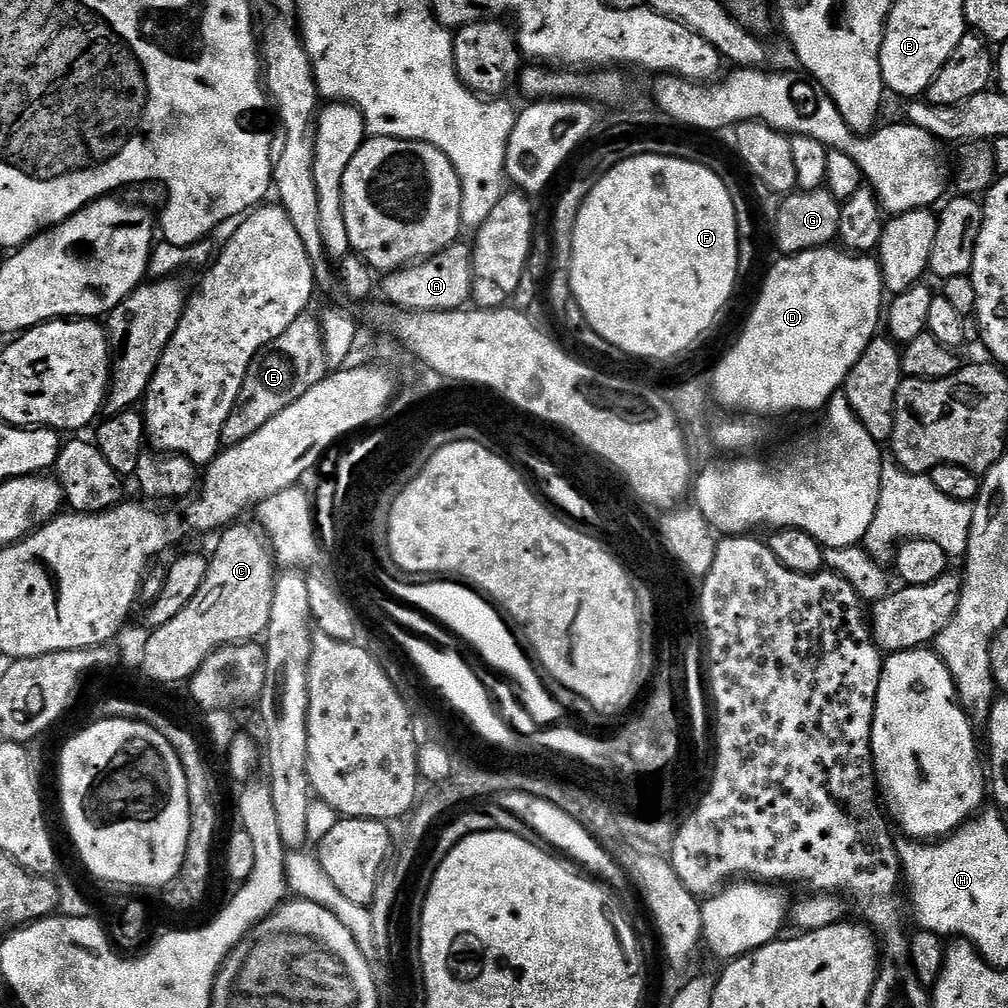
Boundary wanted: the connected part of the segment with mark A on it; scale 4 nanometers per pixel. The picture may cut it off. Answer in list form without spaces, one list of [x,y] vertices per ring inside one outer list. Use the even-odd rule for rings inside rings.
[[[464,242],[454,243],[427,260],[387,273],[378,288],[381,293],[384,291],[387,303],[411,312],[449,312],[463,308],[472,294],[472,248]]]

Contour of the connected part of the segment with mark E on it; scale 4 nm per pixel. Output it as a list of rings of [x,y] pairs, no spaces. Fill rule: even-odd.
[[[305,314],[294,318],[294,322],[290,322],[290,327],[283,334],[278,334],[278,338],[274,338],[274,342],[267,344],[254,358],[254,362],[250,362],[250,370],[246,374],[246,382],[242,382],[238,402],[234,406],[230,418],[226,418],[226,426],[222,426],[221,445],[246,442],[246,438],[250,438],[250,434],[254,434],[254,430],[266,426],[266,422],[270,422],[270,418],[274,418],[274,414],[286,410],[286,406],[290,406],[290,402],[298,402],[298,398],[302,398],[302,394],[306,394],[306,390],[310,390],[310,386],[318,386],[318,382],[322,382],[328,375],[330,365],[324,349],[321,317],[312,315]]]

